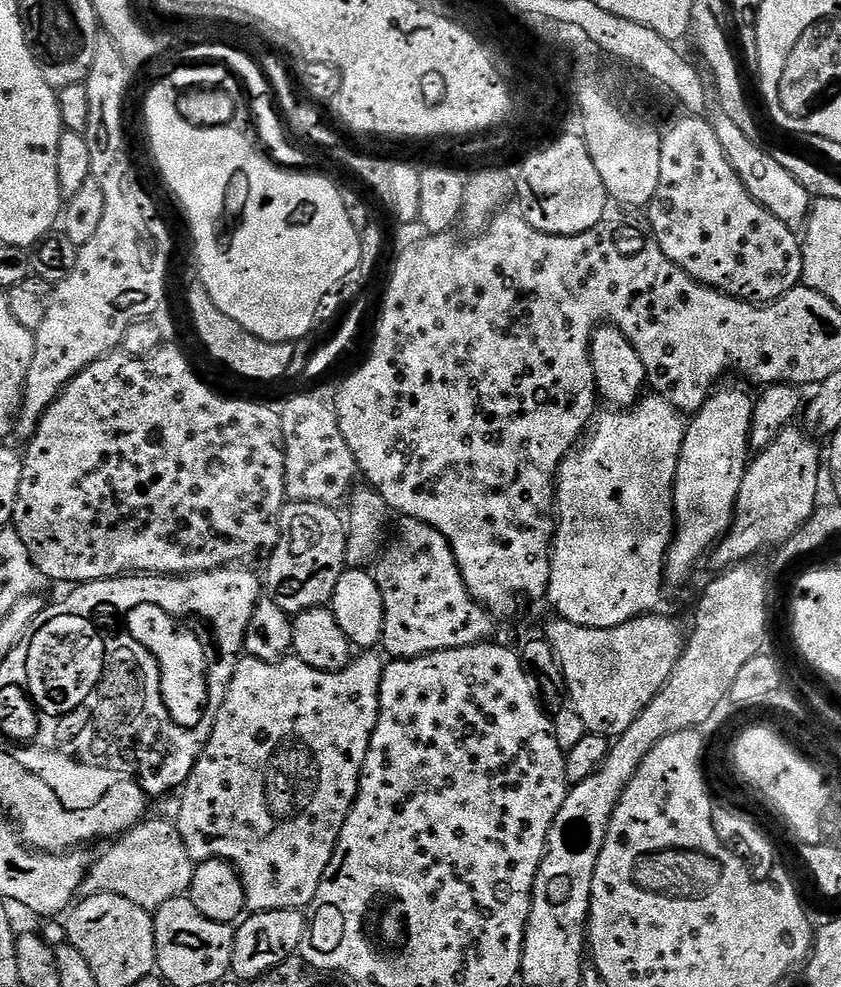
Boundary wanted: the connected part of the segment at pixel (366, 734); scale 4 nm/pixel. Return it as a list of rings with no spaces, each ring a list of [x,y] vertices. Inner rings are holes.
[[[376,650],[361,651],[340,672],[314,670],[314,666],[306,666],[306,662],[302,662],[299,658],[275,660],[271,664],[245,655],[236,661],[232,681],[229,682],[223,693],[224,701],[222,701],[222,696],[214,712],[212,730],[203,741],[202,754],[195,757],[192,772],[188,775],[188,780],[183,784],[182,791],[179,793],[179,796],[181,795],[180,809],[174,815],[174,821],[186,844],[186,850],[189,851],[189,858],[195,862],[226,860],[235,868],[244,887],[244,903],[249,913],[290,910],[291,908],[304,910],[311,905],[314,894],[318,894],[322,874],[326,874],[326,866],[330,866],[330,858],[334,854],[336,843],[342,834],[342,826],[354,806],[356,795],[360,793],[360,775],[362,766],[366,762],[366,750],[370,750],[370,738],[374,734],[380,717],[380,683],[385,661],[380,660],[379,655],[381,656],[381,653]]]

